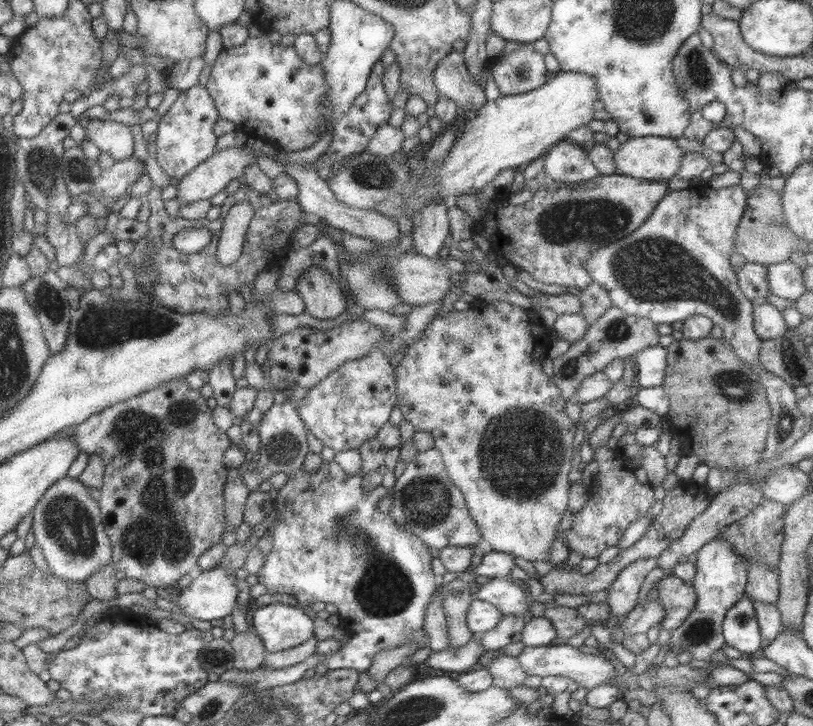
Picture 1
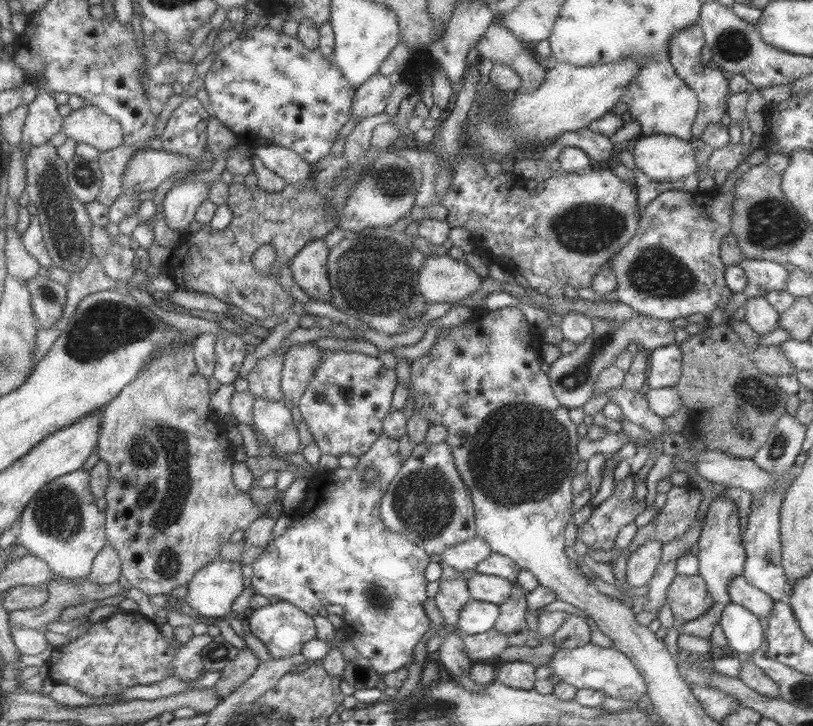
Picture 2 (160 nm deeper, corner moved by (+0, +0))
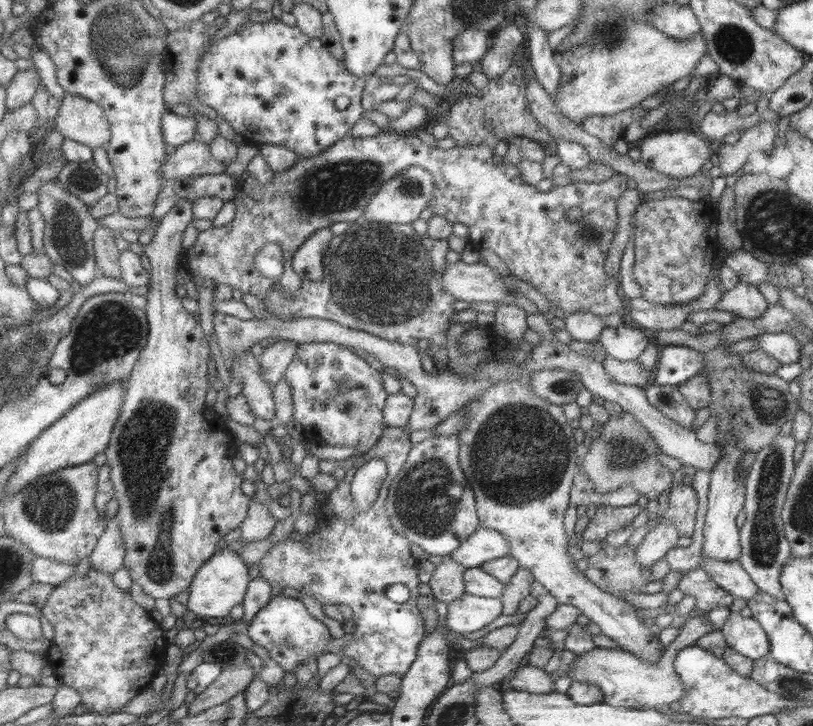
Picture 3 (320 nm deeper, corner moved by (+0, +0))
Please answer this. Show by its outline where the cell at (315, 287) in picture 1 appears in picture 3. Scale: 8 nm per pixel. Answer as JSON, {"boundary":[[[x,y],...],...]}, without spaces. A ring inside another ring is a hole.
{"boundary":[[[321,228],[316,232],[313,232],[311,236],[305,239],[305,242],[295,250],[292,256],[292,269],[295,274],[300,276],[300,280],[312,280],[318,281],[323,278],[323,257],[325,249],[329,244],[329,241],[333,238],[332,232],[328,228]]]}

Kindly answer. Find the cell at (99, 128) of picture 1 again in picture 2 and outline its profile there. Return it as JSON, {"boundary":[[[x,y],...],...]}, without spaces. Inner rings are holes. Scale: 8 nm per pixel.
{"boundary":[[[85,104],[64,117],[62,130],[67,138],[86,142],[102,152],[125,144],[122,124],[98,106]]]}

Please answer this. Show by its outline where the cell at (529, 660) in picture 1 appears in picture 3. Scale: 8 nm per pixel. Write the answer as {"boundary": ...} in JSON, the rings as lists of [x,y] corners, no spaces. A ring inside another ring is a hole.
{"boundary":[[[693,613],[687,617],[678,635],[666,646],[655,664],[645,662],[627,651],[594,646],[589,652],[577,655],[577,661],[573,663],[573,667],[565,672],[572,681],[583,681],[599,687],[603,693],[602,702],[611,707],[657,710],[660,706],[679,701],[686,692],[685,687],[681,688],[681,679],[674,671],[673,664],[677,652],[686,646],[693,645],[697,638],[714,629],[716,629],[715,626],[705,614]]]}

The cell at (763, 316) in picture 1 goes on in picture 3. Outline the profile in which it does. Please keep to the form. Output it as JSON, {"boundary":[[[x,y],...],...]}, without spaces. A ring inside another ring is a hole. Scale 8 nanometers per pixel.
{"boundary":[[[737,281],[729,290],[722,291],[713,309],[727,310],[737,317],[752,319],[763,314],[768,302],[756,286]]]}

